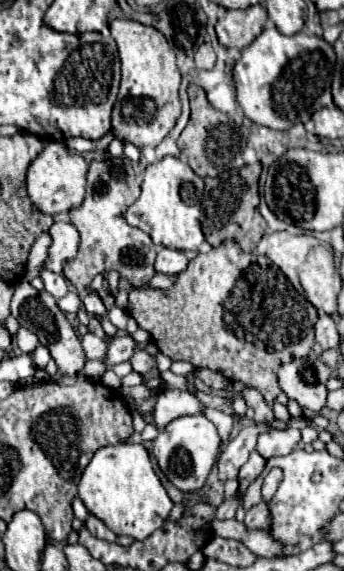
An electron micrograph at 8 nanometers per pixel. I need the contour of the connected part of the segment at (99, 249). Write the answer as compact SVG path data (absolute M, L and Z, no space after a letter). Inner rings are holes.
M112 157L102 161L92 161L88 169L88 185L86 185L86 199L80 207L72 209L70 221L80 231L80 249L76 259L64 265L64 277L80 291L84 291L94 275L118 271L122 277L132 281L134 287L148 287L148 281L154 277L154 259L156 259L156 245L152 243L150 235L138 227L130 227L124 219L126 209L138 199L140 185L136 181L134 169L130 159L126 157Z

